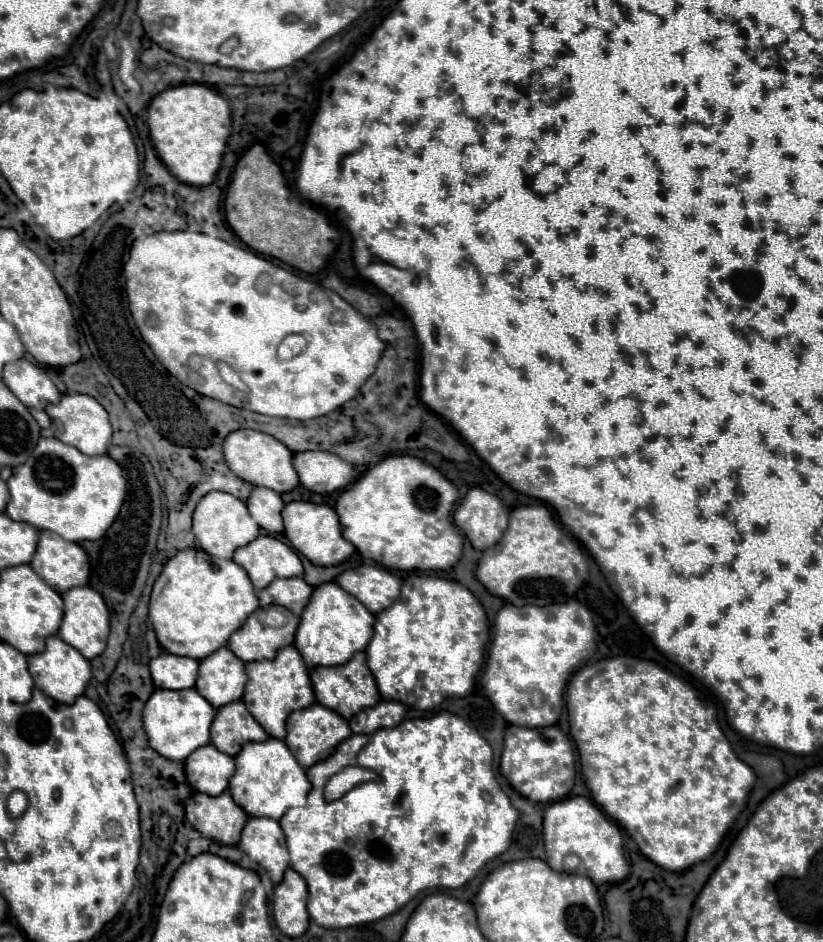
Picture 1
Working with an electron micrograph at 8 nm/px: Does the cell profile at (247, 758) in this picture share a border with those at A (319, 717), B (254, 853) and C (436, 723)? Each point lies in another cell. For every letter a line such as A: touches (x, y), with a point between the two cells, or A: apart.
A: touches (293, 755)
B: touches (264, 816)
C: touches (306, 798)

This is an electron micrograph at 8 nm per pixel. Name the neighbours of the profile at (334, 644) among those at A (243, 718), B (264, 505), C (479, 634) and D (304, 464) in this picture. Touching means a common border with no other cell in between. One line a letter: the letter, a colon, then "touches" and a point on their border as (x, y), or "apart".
A: apart
B: apart
C: touches (372, 632)
D: apart

